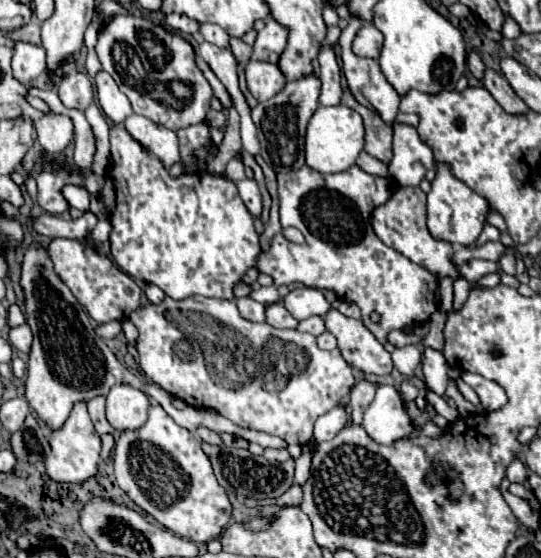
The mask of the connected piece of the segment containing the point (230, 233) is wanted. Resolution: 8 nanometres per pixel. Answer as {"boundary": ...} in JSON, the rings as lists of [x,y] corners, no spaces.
{"boundary":[[[115,124],[111,128],[111,162],[99,196],[111,222],[111,254],[123,272],[159,286],[173,300],[183,300],[195,294],[219,296],[231,302],[237,300],[233,290],[245,272],[257,264],[261,246],[259,234],[253,228],[253,218],[243,206],[233,180],[211,172],[185,172],[173,178],[169,168],[139,144],[123,124]]]}

